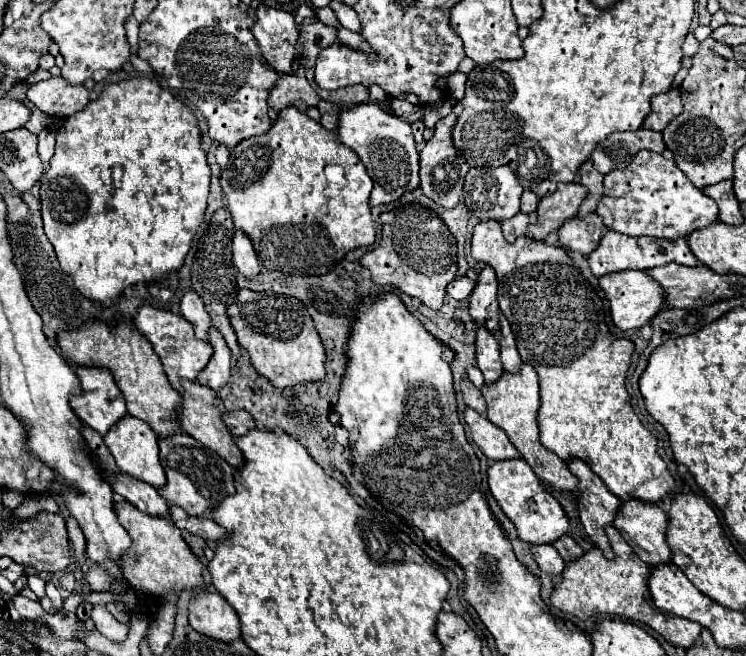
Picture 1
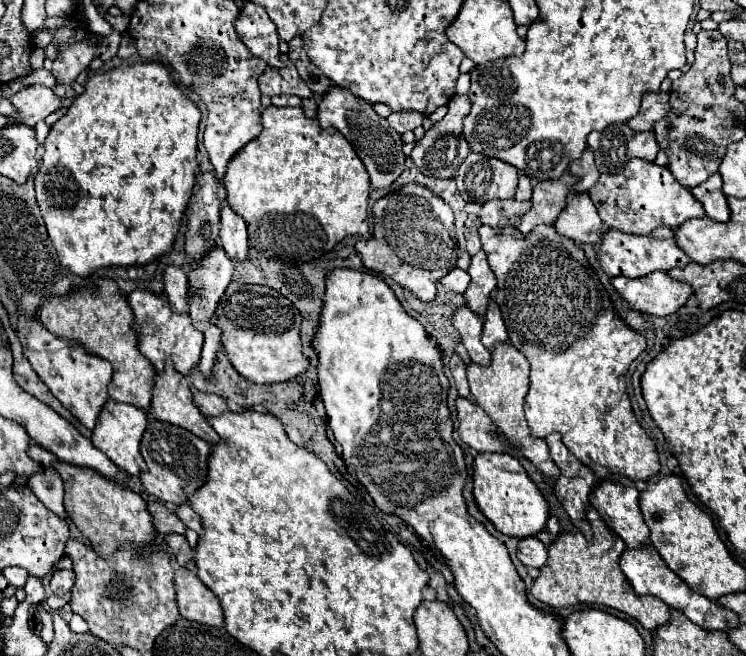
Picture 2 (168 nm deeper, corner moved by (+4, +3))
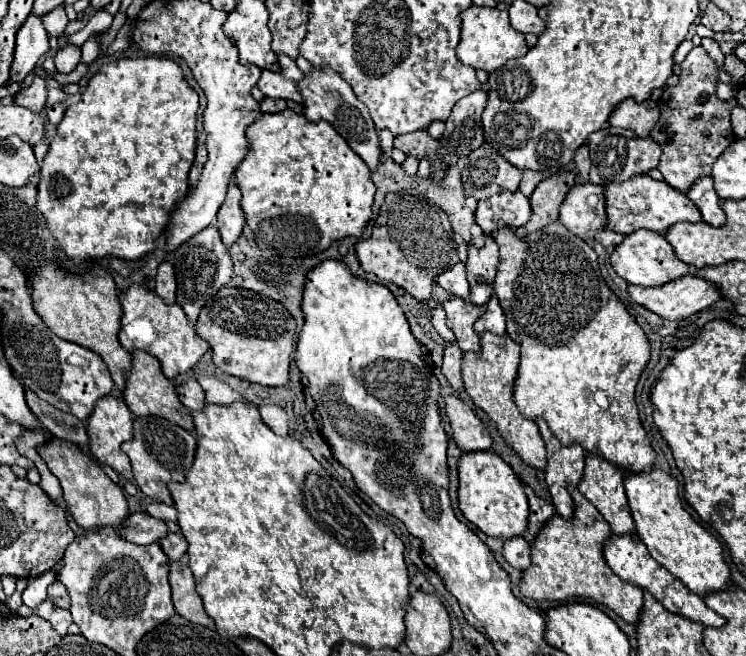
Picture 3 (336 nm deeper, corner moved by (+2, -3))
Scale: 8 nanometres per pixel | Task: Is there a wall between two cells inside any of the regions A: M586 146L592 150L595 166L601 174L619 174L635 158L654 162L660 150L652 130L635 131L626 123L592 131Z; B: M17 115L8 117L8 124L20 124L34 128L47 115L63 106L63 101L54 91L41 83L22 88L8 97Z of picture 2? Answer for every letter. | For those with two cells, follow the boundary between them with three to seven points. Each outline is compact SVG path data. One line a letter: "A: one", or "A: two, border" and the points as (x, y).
A: one
B: one

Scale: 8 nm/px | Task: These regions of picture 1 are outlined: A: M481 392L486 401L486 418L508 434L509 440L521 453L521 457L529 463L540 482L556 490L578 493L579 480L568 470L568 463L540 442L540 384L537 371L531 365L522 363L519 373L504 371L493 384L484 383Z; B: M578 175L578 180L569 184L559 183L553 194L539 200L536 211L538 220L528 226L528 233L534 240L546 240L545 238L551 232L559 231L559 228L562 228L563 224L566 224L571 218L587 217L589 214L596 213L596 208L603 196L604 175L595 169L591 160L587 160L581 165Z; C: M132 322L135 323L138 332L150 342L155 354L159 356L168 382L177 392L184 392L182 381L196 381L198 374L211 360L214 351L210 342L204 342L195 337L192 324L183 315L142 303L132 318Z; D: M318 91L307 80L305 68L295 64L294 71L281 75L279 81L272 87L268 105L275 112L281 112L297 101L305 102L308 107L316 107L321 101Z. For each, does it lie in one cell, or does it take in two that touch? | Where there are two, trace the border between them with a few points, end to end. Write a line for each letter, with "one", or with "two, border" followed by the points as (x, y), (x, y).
A: one
B: two, border (578, 179), (587, 193), (578, 207), (577, 216)
C: one
D: one

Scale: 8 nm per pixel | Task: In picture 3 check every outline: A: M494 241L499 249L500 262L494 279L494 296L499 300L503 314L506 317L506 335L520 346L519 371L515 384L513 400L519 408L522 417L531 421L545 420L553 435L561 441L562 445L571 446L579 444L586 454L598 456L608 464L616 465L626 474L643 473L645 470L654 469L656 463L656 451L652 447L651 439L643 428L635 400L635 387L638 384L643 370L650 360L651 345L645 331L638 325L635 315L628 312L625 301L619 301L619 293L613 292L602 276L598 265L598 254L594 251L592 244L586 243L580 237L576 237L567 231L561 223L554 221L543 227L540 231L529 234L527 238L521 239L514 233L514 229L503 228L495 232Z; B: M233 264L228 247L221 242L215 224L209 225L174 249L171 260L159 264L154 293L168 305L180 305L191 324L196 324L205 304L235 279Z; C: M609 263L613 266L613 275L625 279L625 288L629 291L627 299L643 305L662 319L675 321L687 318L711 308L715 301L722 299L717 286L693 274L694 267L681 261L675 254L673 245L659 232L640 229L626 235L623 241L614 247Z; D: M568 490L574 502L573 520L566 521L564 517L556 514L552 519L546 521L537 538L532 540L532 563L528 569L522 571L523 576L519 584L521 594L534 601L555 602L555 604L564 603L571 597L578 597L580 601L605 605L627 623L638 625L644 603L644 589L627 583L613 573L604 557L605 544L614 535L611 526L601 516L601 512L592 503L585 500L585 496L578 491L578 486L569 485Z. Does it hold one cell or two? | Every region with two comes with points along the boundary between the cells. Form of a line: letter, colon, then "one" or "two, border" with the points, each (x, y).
A: one
B: two, border (171, 260), (176, 280), (176, 303)
C: two, border (692, 273), (682, 274), (677, 278), (656, 286), (640, 286), (630, 283), (626, 285)
D: one

